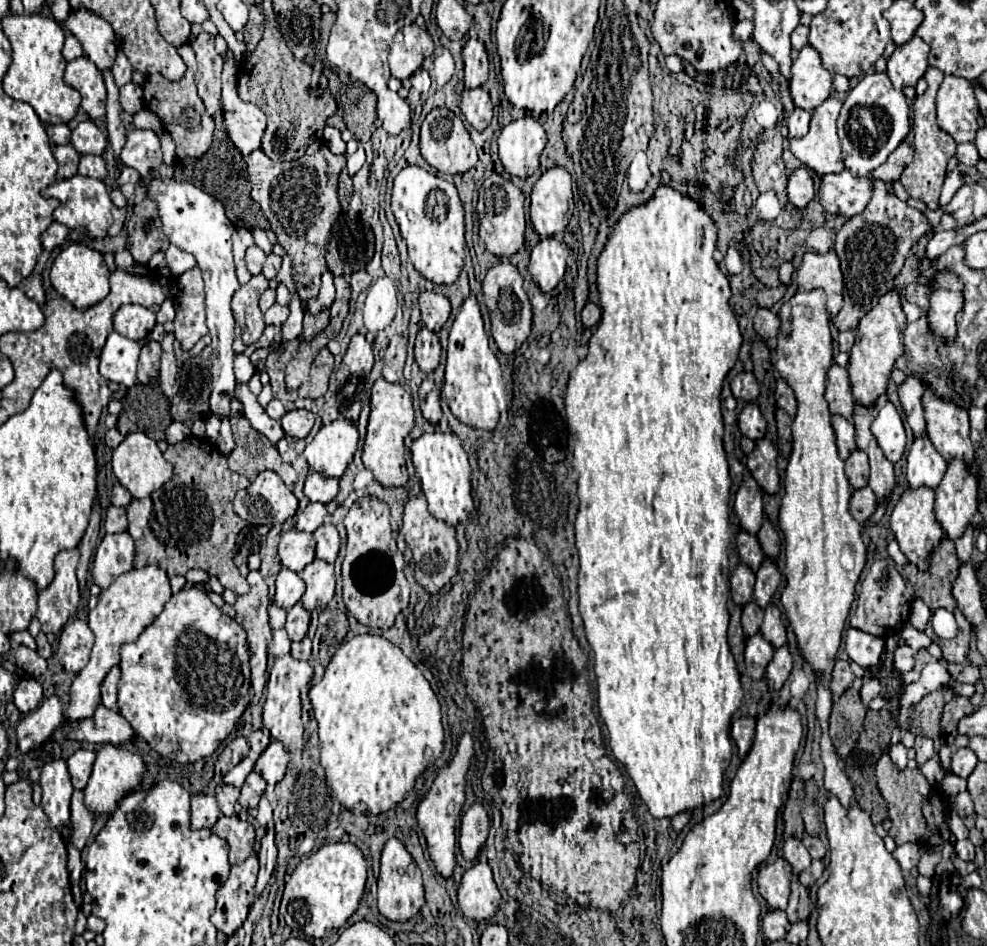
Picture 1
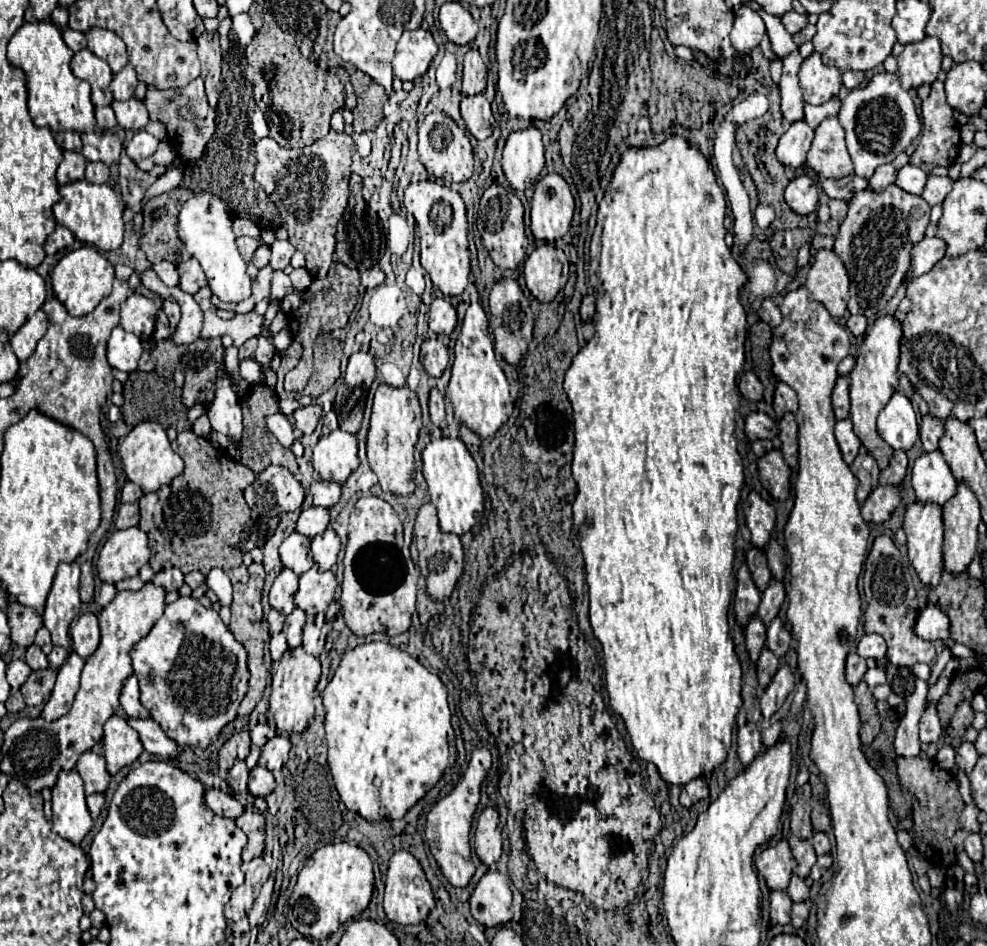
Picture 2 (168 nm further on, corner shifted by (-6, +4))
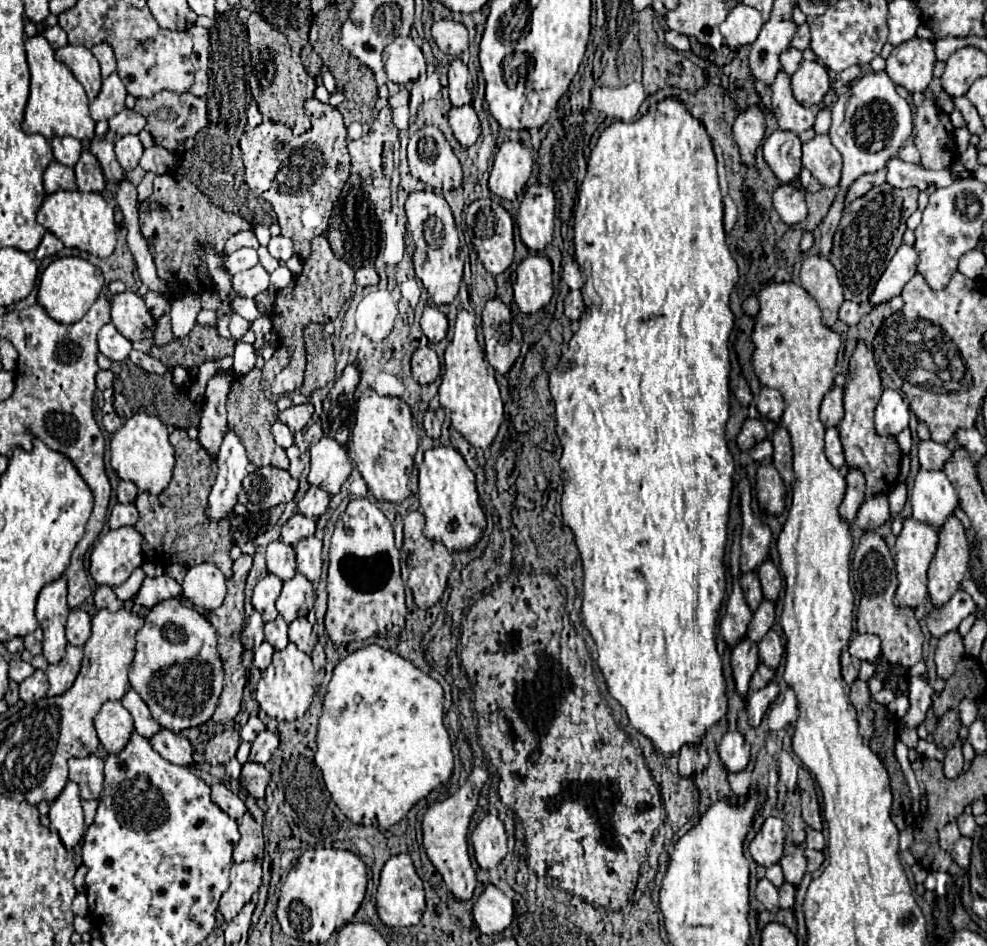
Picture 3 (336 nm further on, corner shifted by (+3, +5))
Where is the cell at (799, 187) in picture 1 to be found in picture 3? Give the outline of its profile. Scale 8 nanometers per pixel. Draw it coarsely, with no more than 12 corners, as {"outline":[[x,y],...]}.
{"outline":[[780,184],[774,208],[786,224],[806,220],[804,192]]}

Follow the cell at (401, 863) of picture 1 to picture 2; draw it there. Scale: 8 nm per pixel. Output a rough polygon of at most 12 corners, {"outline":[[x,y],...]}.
{"outline":[[409,851],[393,853],[383,899],[387,919],[417,925],[435,905]]}

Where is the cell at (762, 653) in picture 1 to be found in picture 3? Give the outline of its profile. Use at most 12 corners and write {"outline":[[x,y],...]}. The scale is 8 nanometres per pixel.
{"outline":[[760,662],[750,680],[750,692],[764,688],[774,670]]}

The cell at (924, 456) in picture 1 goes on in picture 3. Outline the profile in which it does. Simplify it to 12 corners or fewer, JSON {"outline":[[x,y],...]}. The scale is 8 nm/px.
{"outline":[[920,468],[910,502],[916,520],[940,528],[958,506],[942,470]]}

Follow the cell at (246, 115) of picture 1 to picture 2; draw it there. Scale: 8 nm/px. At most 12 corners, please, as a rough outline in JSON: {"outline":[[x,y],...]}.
{"outline":[[255,109],[251,125],[259,139],[269,135],[267,119]]}

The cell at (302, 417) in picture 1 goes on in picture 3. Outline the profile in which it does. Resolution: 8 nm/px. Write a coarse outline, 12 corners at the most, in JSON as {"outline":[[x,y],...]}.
{"outline":[[312,404],[290,406],[278,414],[292,432],[300,432],[314,414]]}

